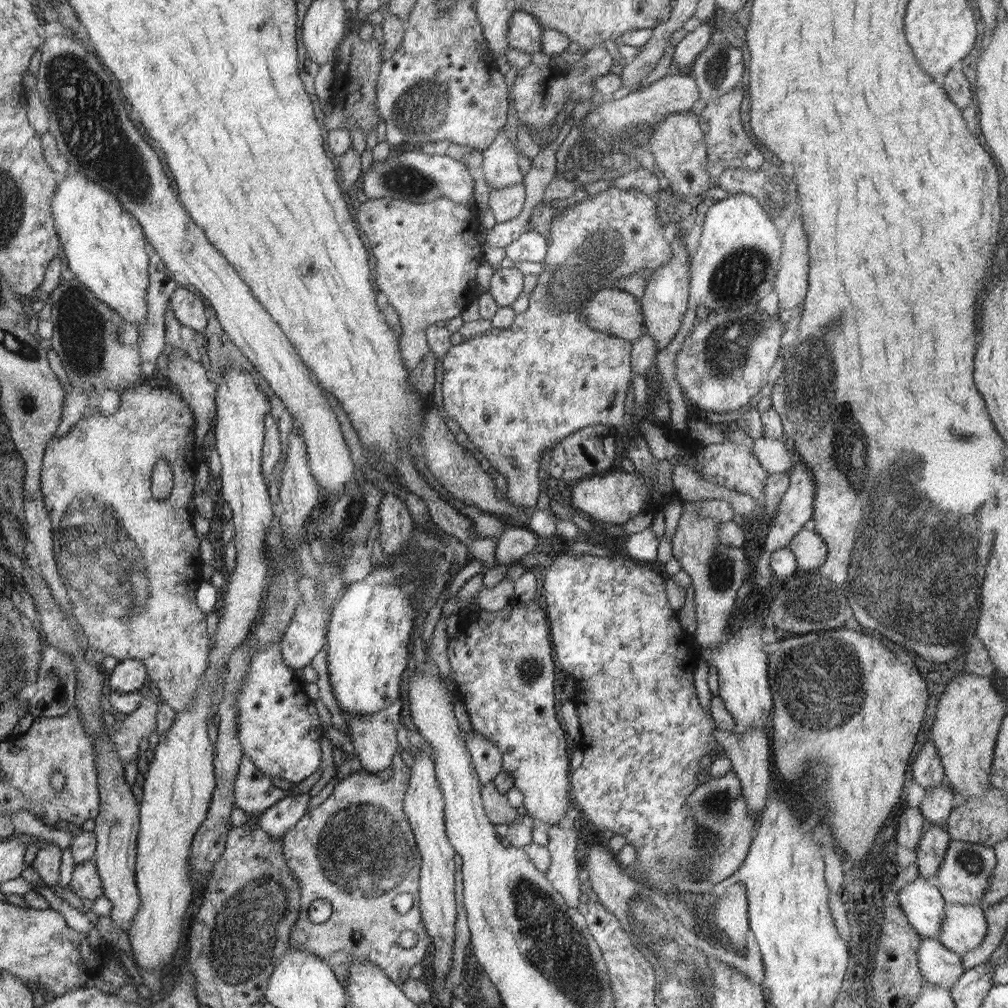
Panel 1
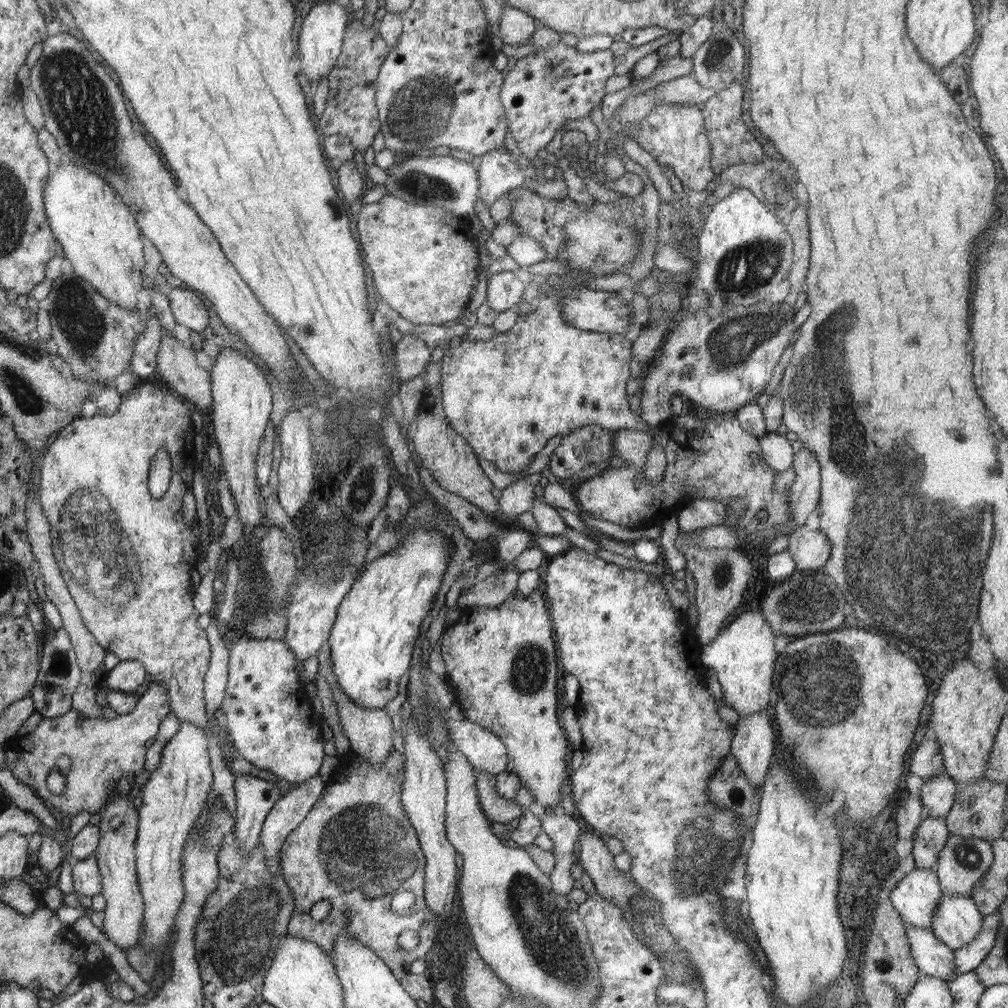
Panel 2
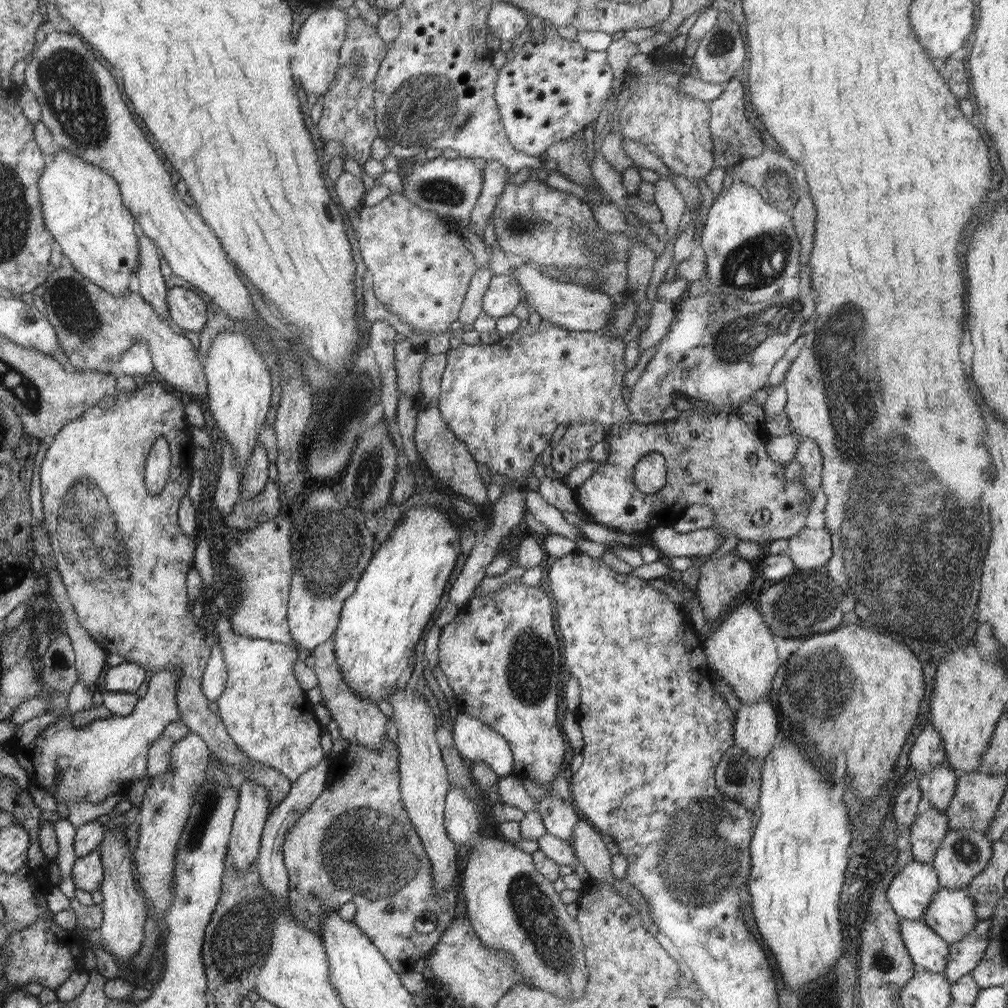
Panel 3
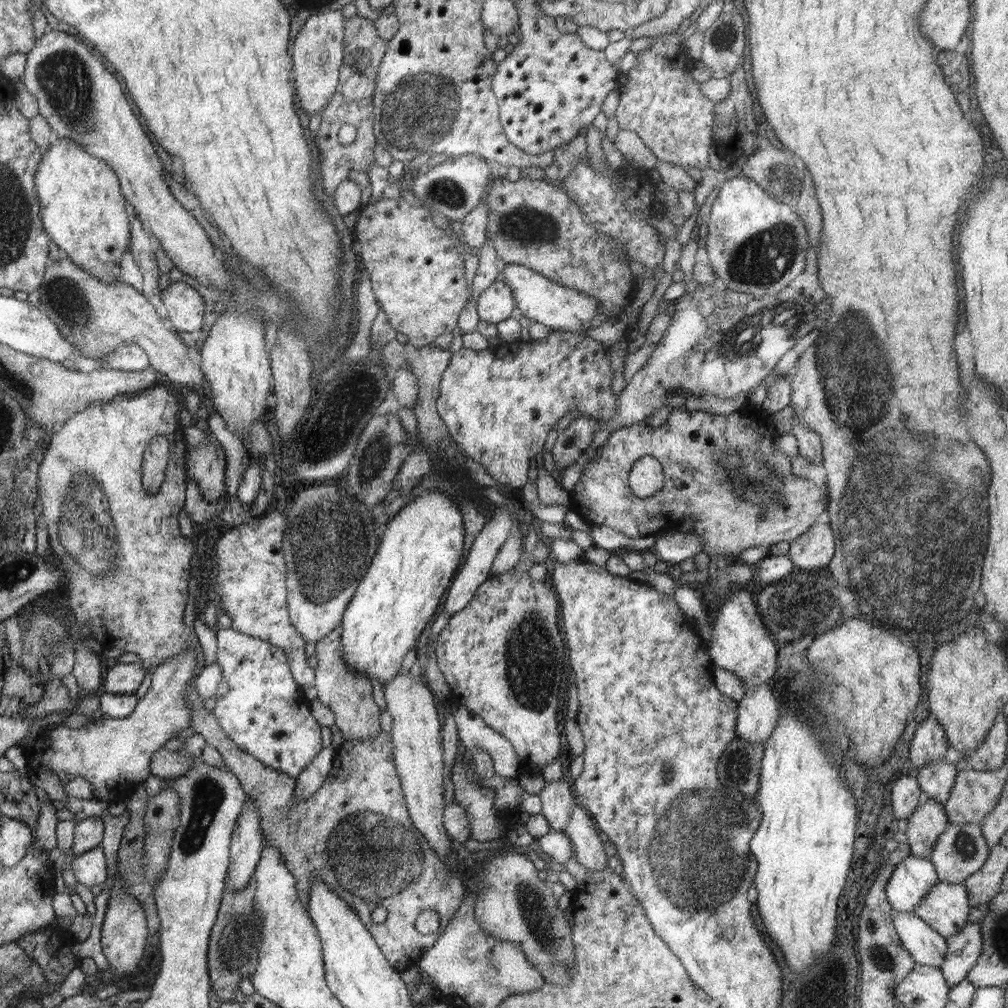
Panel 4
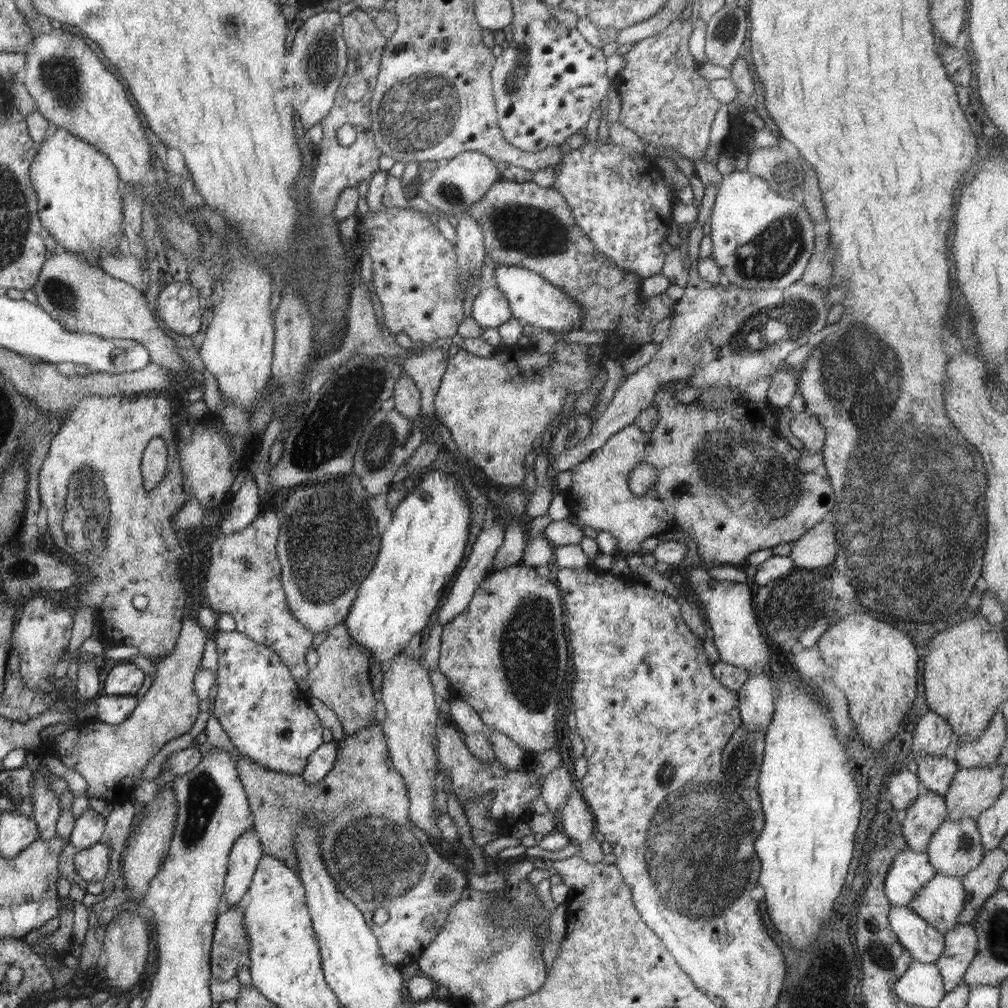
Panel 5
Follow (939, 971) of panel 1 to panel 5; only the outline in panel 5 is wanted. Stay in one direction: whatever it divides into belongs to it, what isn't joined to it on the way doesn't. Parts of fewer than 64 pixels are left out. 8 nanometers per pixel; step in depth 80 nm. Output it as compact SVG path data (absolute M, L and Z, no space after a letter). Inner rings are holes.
M891 906L888 912L890 927L913 959L935 964L945 949L945 938L928 925L908 906Z

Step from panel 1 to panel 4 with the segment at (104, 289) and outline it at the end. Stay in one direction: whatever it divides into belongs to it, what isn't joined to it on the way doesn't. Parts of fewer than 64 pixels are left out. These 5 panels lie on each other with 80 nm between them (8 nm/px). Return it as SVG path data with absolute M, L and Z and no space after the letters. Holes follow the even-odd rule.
M59 138L43 156L37 168L36 185L46 232L74 264L106 284L117 282L114 268L132 243L127 200L120 192L117 173L106 161L90 156L80 144L69 138Z

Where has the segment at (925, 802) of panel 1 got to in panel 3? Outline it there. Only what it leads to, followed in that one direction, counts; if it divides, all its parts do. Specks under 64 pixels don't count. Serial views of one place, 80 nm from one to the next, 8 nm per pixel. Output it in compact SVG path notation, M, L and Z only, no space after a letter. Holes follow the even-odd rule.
M947 761L939 766L935 766L930 772L924 772L920 776L920 782L918 784L919 790L922 792L921 796L928 798L930 800L930 805L934 809L945 813L948 809L948 805L954 797L954 792L956 789L958 774L949 767Z

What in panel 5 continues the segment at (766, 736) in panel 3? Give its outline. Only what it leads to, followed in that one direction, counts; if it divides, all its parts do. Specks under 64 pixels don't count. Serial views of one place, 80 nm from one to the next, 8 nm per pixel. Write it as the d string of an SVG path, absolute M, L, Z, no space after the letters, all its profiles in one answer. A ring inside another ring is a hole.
M769 672L748 676L738 690L739 713L743 727L748 732L767 731L775 713L774 690Z

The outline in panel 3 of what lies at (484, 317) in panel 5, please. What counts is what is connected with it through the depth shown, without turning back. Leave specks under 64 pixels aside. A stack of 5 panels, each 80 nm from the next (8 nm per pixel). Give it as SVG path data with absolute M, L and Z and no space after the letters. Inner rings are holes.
M512 274L492 276L482 300L482 311L496 320L510 316L522 294L522 287Z

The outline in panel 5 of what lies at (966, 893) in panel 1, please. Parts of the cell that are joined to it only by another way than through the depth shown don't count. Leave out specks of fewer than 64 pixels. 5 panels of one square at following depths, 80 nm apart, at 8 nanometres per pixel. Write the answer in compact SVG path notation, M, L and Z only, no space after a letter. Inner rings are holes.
M946 818L932 835L925 854L937 874L962 878L982 862L985 854L976 821Z

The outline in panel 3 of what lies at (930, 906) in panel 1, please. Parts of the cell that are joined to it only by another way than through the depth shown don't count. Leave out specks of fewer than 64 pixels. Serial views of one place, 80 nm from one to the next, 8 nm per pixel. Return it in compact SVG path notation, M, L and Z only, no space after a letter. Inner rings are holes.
M913 860L892 879L886 894L901 919L923 921L922 917L939 887L933 865Z

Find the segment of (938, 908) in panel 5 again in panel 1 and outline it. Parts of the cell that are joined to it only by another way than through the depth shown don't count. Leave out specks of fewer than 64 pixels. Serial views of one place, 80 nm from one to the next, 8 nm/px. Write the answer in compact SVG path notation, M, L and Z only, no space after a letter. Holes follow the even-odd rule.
M945 903L939 941L961 958L978 948L987 933L983 907L978 904Z

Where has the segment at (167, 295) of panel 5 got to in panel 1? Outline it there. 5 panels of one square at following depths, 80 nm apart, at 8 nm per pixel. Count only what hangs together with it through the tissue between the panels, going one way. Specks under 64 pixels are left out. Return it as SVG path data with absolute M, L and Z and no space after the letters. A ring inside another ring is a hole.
M179 286L170 297L170 308L182 326L190 327L196 333L207 328L206 304L198 294Z

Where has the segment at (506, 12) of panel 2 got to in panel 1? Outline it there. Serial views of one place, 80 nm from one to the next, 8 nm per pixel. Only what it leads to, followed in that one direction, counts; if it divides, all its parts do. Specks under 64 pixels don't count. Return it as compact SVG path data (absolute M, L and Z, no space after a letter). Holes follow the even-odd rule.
M524 10L516 11L509 24L508 40L510 47L532 54L542 51L544 26L533 15Z

